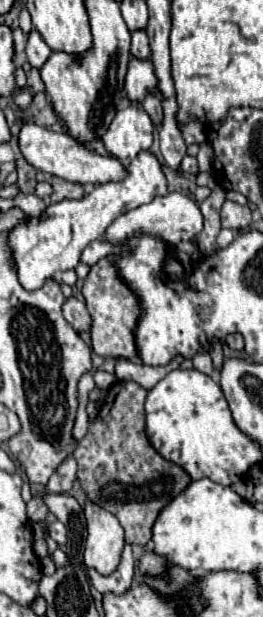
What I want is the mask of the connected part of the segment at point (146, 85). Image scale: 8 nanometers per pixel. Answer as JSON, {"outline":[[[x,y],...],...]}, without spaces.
{"outline":[[[131,59],[129,61],[129,71],[127,71],[127,77],[125,77],[127,97],[131,101],[143,101],[143,97],[147,95],[147,89],[151,93],[155,93],[157,91],[155,87],[157,87],[157,79],[155,79],[151,61]]]}

